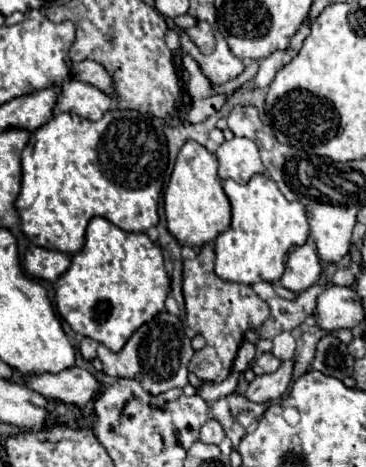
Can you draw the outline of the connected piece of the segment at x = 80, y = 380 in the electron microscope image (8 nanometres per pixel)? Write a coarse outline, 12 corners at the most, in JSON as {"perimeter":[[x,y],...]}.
{"perimeter":[[85,368],[37,374],[31,390],[51,402],[85,406],[99,382]]}

